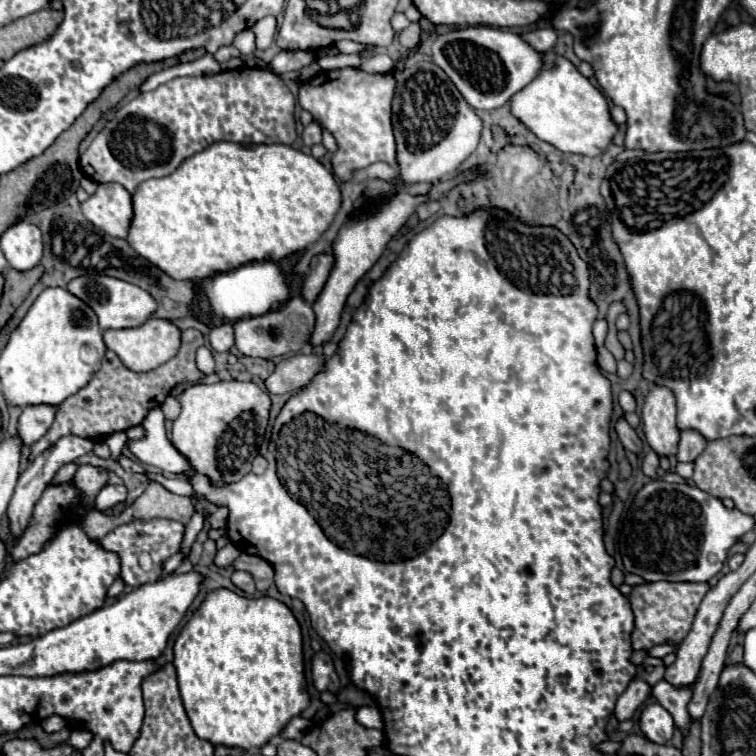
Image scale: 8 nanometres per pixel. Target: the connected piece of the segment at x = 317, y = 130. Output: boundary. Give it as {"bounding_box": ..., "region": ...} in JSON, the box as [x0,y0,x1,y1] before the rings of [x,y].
{"bounding_box":[303,121,321,147],"region":[[[315,121],[305,127],[305,131],[303,131],[303,143],[307,147],[311,147],[315,143],[321,143],[321,127]]]}

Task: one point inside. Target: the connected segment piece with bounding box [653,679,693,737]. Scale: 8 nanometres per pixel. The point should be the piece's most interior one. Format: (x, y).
(674, 700)

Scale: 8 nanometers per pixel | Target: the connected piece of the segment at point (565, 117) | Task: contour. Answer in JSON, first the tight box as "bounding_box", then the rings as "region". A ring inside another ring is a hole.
{"bounding_box":[511,51,619,157],"region":[[[553,51],[545,53],[541,73],[525,89],[513,95],[511,111],[539,139],[555,145],[563,153],[579,153],[589,157],[603,155],[619,129],[611,119],[605,95],[593,87],[569,59],[557,57]]]}

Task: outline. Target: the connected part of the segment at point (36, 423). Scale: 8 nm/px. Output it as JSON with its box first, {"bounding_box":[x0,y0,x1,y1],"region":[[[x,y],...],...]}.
{"bounding_box":[17,405,57,445],"region":[[[35,405],[35,407],[25,407],[19,423],[17,423],[17,435],[23,437],[23,445],[33,445],[47,433],[47,429],[53,423],[57,407],[51,405]]]}

